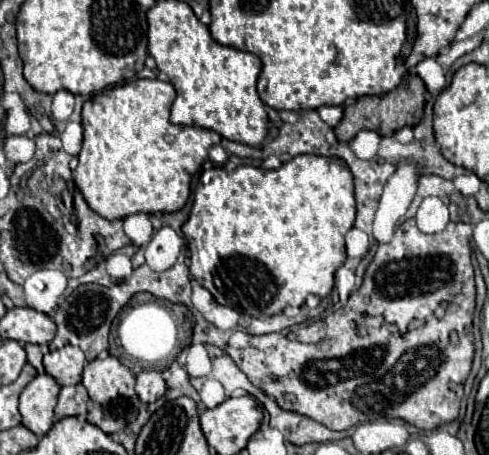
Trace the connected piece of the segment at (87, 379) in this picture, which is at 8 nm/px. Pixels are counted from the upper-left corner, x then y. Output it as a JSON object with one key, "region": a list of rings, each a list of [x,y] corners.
{"region":[[[105,357],[105,359],[93,359],[87,363],[85,371],[83,371],[83,381],[81,381],[89,393],[89,415],[87,421],[97,425],[101,431],[105,431],[107,435],[119,433],[123,431],[129,423],[135,421],[137,413],[139,413],[139,397],[135,393],[135,375],[131,373],[131,369],[127,369],[117,357]]]}

